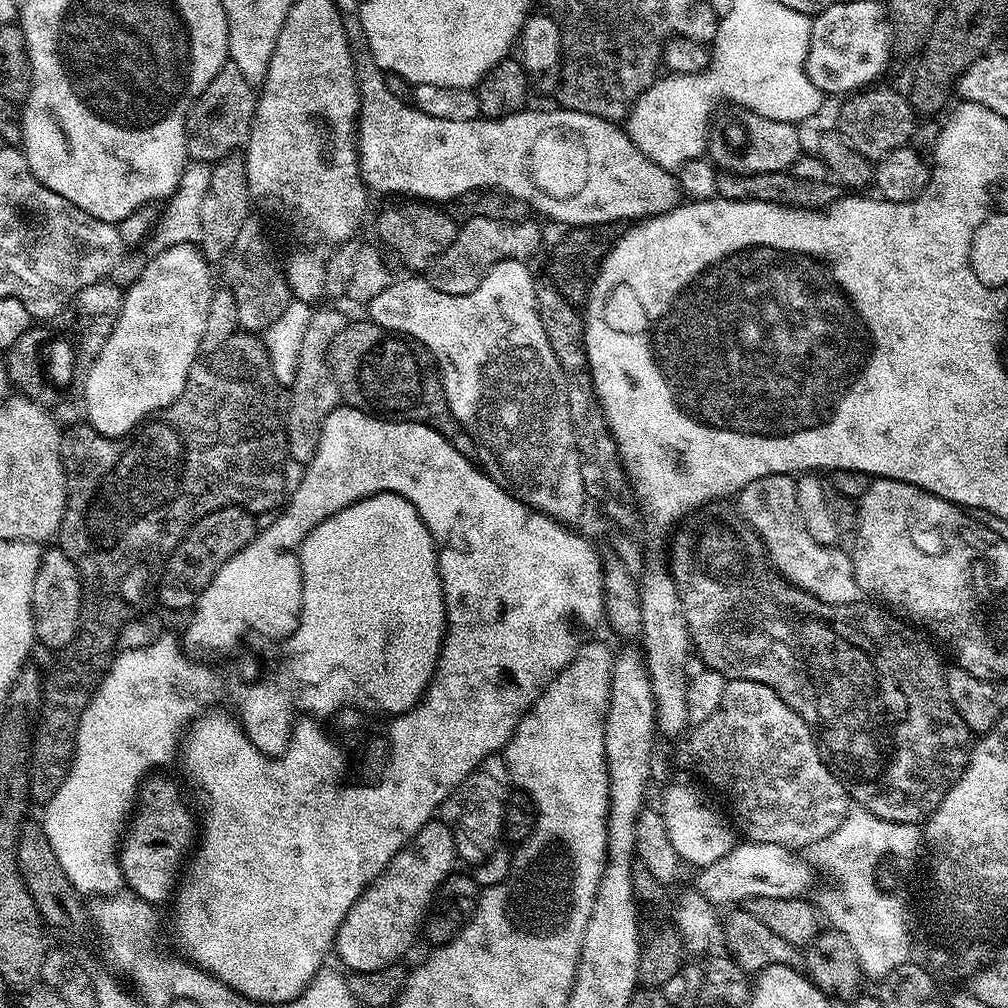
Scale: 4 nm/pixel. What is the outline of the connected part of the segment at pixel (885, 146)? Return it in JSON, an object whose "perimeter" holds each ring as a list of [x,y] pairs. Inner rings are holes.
{"perimeter":[[[869,86],[849,95],[840,108],[840,124],[838,124],[838,130],[846,143],[854,146],[858,154],[873,162],[879,162],[895,148],[905,147],[911,141],[918,123],[918,114],[903,91],[895,92],[892,88],[880,87]]]}

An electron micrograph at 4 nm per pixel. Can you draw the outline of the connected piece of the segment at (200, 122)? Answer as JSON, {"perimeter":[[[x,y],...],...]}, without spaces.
{"perimeter":[[[231,62],[224,64],[188,107],[185,134],[189,161],[214,165],[233,155],[247,141],[252,128],[252,115],[256,112],[256,98],[254,86],[246,82],[242,70]]]}

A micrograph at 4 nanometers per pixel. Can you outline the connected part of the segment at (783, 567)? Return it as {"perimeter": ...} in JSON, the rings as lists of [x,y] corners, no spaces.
{"perimeter":[[[770,474],[766,478],[757,478],[742,491],[744,512],[751,521],[759,543],[768,551],[771,567],[789,580],[796,588],[809,592],[827,604],[854,604],[861,595],[858,582],[854,578],[854,566],[851,555],[843,552],[840,546],[819,544],[810,538],[798,514],[796,481],[791,475]]]}

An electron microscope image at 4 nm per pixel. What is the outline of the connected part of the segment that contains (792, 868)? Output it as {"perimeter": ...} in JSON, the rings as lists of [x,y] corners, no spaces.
{"perimeter":[[[740,842],[732,847],[726,858],[718,858],[718,862],[699,869],[695,873],[694,887],[717,906],[736,906],[739,900],[747,902],[754,898],[795,900],[809,895],[807,892],[812,888],[812,872],[813,865],[791,848],[774,846],[770,842]]]}

